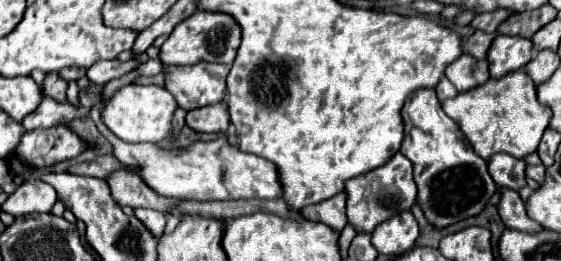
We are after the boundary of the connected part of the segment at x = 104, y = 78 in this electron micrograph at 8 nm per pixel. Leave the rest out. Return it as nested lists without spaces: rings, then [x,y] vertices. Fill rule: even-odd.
[[[111,59],[111,61],[99,61],[95,63],[91,69],[87,69],[87,77],[91,83],[99,83],[99,85],[105,85],[109,83],[111,79],[117,79],[117,77],[123,77],[125,73],[129,73],[131,69],[135,69],[139,65],[139,61],[117,61],[117,59]]]

